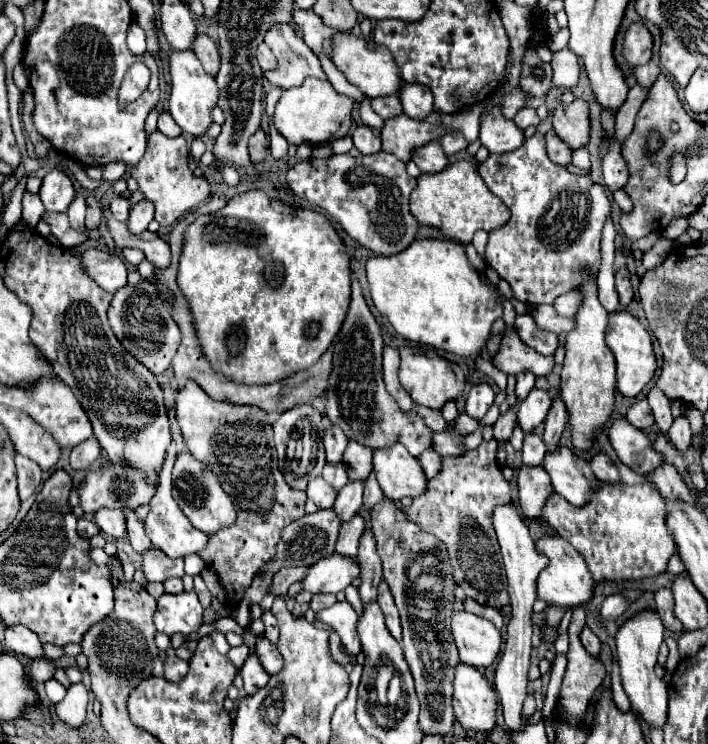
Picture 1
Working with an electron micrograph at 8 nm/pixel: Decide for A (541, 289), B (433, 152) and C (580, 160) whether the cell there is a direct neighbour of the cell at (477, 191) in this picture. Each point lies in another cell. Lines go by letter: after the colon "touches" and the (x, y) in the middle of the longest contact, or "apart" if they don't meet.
A: touches (495, 196)
B: touches (436, 172)
C: apart

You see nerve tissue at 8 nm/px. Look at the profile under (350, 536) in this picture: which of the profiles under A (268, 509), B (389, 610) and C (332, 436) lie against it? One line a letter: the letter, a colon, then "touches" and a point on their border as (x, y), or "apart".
A: apart
B: apart
C: apart

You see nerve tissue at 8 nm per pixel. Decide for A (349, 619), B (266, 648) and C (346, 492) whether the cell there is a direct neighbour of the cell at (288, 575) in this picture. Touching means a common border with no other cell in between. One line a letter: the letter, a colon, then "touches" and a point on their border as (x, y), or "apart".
A: apart
B: apart
C: apart

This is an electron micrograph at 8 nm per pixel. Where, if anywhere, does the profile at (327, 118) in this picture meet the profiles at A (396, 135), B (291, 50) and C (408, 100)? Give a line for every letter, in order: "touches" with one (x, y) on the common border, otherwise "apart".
A: apart
B: touches (304, 80)
C: apart

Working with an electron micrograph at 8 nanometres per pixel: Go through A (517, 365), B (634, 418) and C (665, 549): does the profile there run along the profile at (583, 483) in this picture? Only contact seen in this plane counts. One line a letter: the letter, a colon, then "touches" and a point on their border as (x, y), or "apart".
A: apart
B: apart
C: touches (572, 504)

